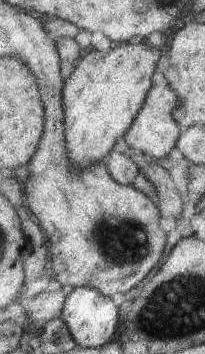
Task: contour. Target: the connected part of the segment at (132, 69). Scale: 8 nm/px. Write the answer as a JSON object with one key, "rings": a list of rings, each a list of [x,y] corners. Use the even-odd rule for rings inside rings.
{"rings":[[[143,41],[117,45],[108,52],[87,50],[79,59],[62,91],[66,109],[66,147],[76,166],[84,168],[93,162],[104,163],[106,155],[115,147],[117,137],[127,135],[154,86],[151,79],[159,59],[161,50]]]}

